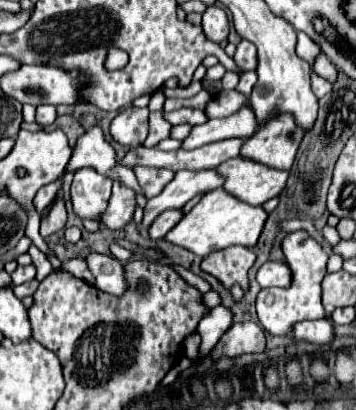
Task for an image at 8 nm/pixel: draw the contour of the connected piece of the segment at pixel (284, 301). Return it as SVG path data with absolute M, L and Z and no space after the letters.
M294 231L290 233L284 243L282 243L286 261L292 269L292 285L288 289L262 289L258 293L256 299L256 311L258 311L258 319L260 325L270 333L270 335L278 335L278 337L286 337L290 335L292 327L298 321L314 321L314 319L324 319L324 307L322 307L322 279L326 275L326 263L328 263L328 255L324 253L322 245L314 239L310 239L310 235L306 231Z

